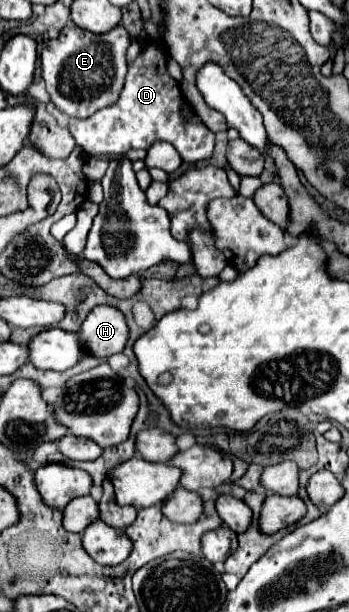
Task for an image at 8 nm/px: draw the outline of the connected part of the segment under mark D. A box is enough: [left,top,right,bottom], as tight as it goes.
[69,45,215,163]

